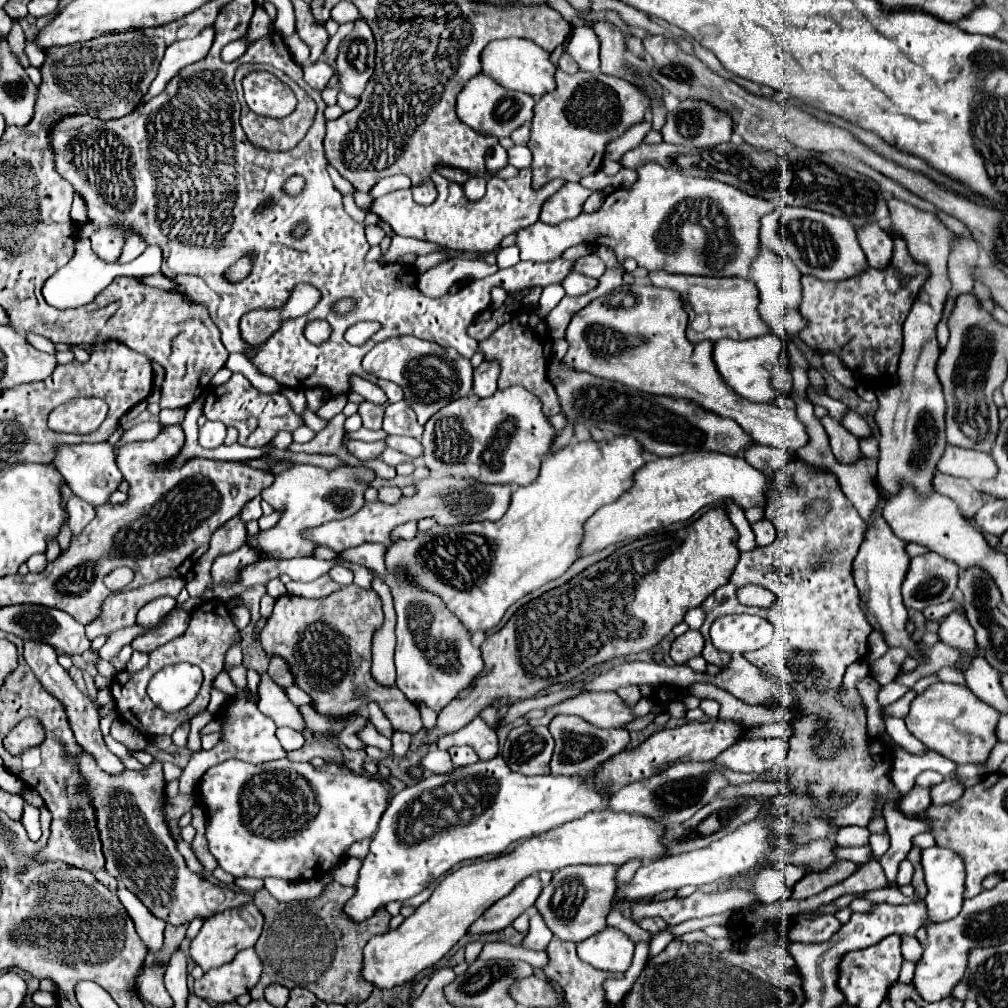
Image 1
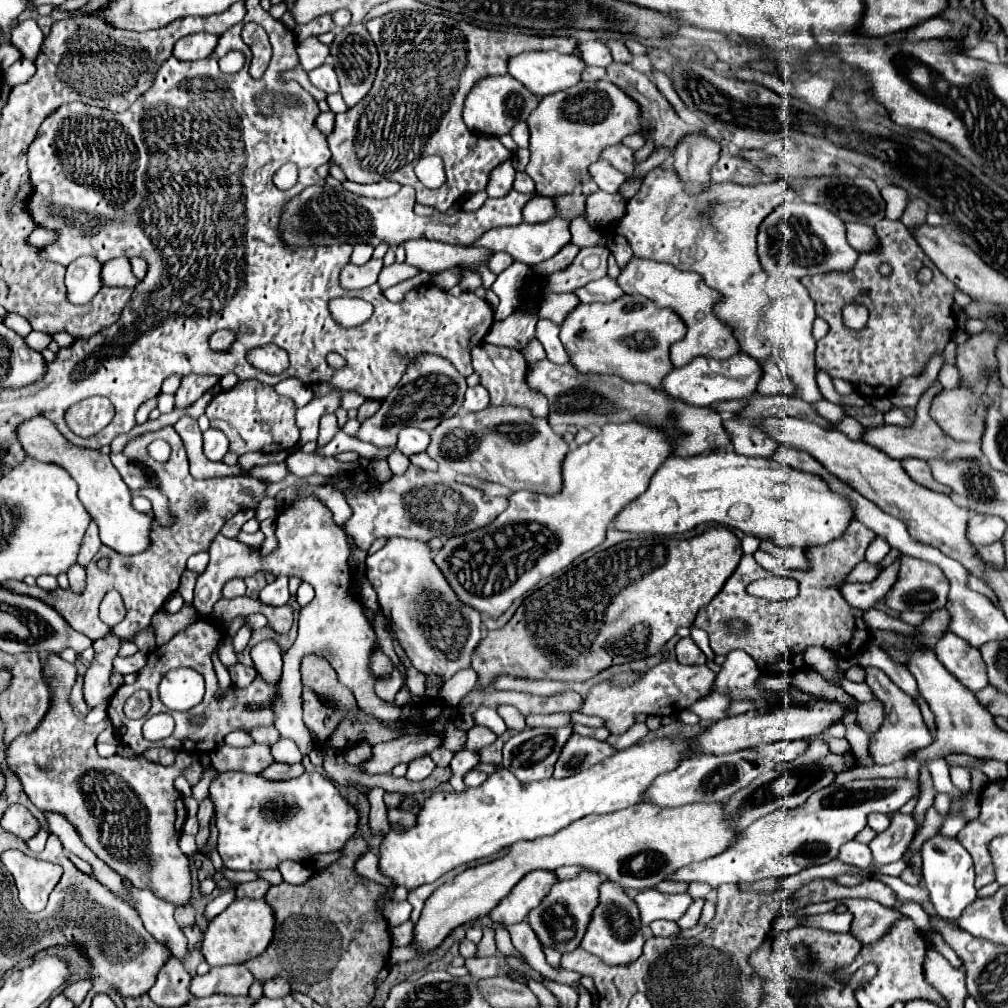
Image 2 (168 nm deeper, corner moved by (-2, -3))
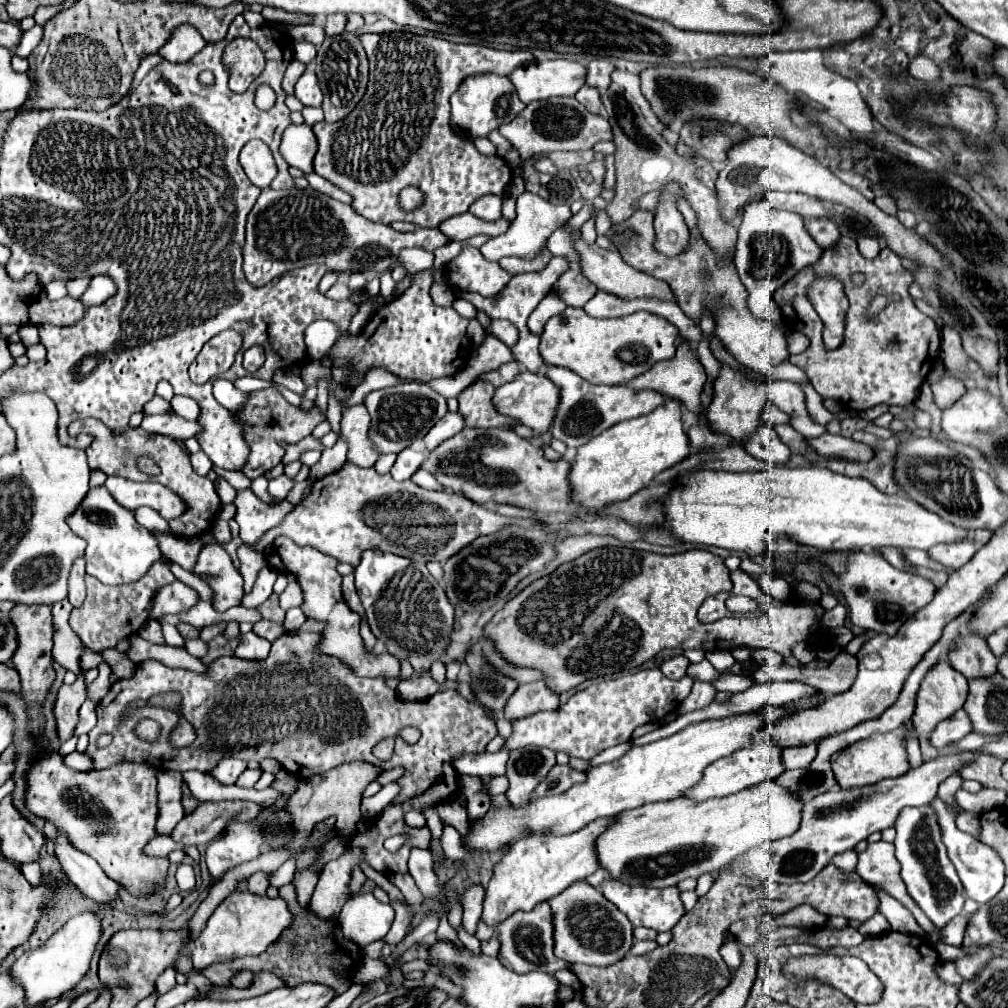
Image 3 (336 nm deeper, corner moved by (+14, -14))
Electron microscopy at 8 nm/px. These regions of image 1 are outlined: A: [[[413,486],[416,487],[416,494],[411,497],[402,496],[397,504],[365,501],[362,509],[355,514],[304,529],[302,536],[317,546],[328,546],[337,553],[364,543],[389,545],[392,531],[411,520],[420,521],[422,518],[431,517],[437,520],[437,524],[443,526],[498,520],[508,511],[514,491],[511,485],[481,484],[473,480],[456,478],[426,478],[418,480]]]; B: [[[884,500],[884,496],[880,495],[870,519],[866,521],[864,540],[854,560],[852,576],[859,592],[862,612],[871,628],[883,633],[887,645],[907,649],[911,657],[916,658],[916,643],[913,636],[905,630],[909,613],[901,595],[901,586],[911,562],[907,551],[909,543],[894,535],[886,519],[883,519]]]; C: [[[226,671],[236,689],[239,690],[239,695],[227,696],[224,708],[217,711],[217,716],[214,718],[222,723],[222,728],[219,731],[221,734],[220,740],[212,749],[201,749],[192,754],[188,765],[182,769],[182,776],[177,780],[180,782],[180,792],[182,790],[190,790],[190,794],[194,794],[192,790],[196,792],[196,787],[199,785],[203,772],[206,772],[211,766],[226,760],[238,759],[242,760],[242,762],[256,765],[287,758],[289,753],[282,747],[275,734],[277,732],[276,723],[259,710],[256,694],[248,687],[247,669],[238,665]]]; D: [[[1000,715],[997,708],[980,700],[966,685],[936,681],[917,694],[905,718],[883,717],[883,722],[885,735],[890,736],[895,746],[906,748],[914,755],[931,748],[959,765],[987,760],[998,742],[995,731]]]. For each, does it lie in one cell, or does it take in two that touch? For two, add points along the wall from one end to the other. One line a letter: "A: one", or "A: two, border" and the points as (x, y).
A: one
B: one
C: one
D: two, border (903, 718), (905, 725), (927, 747)

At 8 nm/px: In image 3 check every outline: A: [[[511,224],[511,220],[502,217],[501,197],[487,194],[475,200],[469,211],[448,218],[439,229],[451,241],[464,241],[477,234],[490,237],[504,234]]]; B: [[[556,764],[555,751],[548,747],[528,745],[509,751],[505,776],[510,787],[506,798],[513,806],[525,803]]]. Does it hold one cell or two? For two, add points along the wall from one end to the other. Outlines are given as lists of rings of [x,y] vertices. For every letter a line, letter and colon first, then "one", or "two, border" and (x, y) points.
A: two, border (468, 211), (484, 220), (501, 217)
B: one

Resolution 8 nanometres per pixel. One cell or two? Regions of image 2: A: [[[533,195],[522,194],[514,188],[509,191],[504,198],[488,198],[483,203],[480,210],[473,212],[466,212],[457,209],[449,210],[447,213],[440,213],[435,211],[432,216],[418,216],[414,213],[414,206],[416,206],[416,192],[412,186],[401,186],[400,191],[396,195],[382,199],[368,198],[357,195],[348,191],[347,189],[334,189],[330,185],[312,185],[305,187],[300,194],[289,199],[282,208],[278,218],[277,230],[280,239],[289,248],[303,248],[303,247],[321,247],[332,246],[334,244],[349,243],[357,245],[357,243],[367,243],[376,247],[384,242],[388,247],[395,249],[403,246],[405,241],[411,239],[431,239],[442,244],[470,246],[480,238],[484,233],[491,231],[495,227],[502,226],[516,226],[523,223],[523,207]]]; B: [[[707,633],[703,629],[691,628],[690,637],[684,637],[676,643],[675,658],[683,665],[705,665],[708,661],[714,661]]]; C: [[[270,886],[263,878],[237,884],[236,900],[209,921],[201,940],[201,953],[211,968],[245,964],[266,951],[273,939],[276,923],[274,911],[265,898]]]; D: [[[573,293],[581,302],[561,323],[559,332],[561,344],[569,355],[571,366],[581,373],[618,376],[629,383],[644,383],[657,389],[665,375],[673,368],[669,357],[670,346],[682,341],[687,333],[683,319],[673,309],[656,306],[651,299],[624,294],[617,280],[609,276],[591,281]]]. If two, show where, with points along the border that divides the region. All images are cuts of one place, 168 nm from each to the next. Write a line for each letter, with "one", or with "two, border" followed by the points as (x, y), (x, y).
A: one
B: two, border (691, 636), (699, 648), (707, 659)
C: two, border (236, 898), (250, 897), (264, 898)
D: two, border (624, 295), (607, 302), (580, 302)

